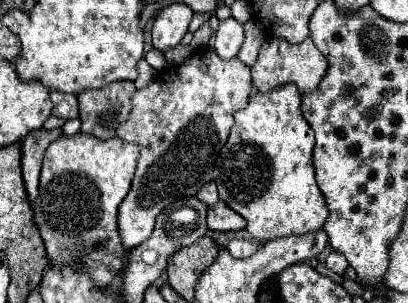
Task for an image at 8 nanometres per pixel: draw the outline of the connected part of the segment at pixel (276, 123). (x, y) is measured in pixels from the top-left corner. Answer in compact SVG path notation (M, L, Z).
M290 83L250 97L248 107L234 113L236 123L228 141L220 149L220 159L216 161L214 181L218 185L220 199L246 219L246 229L254 239L272 241L292 233L318 231L328 217L328 207L322 191L316 185L312 167L314 131L300 113L300 95L300 89Z

